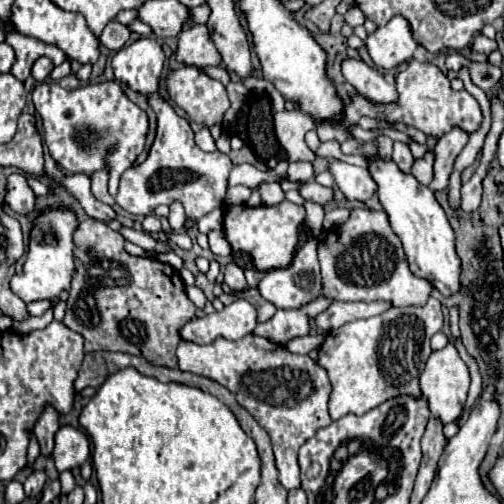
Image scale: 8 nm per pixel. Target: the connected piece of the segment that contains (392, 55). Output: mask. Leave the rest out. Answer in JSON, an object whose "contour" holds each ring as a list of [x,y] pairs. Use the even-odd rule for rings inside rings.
{"contour":[[[393,16],[385,26],[379,26],[367,38],[367,50],[373,62],[381,68],[395,68],[413,58],[417,42],[411,26],[403,16]]]}

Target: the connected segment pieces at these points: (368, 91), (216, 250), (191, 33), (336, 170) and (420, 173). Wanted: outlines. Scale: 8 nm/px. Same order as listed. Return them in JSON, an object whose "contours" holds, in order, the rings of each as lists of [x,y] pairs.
{"contours":[[[[347,58],[341,64],[341,72],[345,80],[365,98],[379,102],[379,104],[391,104],[397,100],[395,84],[389,84],[377,70],[367,66],[363,60]]],[[[211,230],[209,232],[209,246],[211,246],[213,254],[217,254],[217,256],[229,256],[231,254],[231,246],[229,246],[229,242],[223,236],[221,230]]],[[[191,24],[185,26],[181,30],[181,38],[179,38],[179,48],[175,58],[181,64],[187,66],[195,66],[199,70],[207,68],[207,66],[219,66],[221,64],[221,56],[215,48],[215,42],[209,34],[207,24]]],[[[333,160],[329,164],[329,172],[333,174],[339,190],[345,194],[349,202],[365,202],[377,190],[377,184],[369,176],[367,168],[351,166],[341,160]]],[[[431,150],[431,152],[425,152],[423,158],[417,158],[413,164],[411,174],[425,186],[429,186],[433,180],[433,162],[435,162],[435,152]]]]}

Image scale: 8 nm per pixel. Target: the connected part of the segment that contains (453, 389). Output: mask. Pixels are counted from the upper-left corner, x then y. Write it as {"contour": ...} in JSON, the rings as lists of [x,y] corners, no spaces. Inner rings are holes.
{"contour":[[[449,342],[443,350],[437,350],[429,356],[425,370],[421,374],[421,392],[429,402],[431,414],[439,418],[443,424],[449,424],[457,420],[463,412],[463,404],[467,400],[467,390],[469,390],[469,370],[467,364],[461,360],[457,348],[453,342]]]}

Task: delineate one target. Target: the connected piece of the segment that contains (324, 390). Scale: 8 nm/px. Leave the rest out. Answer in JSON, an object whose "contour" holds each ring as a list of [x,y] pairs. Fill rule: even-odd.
{"contour":[[[247,334],[237,342],[231,342],[223,336],[219,336],[211,344],[181,340],[177,346],[177,358],[179,370],[211,378],[235,394],[237,402],[271,436],[279,482],[287,490],[299,488],[301,480],[297,454],[291,452],[297,452],[303,442],[313,438],[317,428],[331,424],[331,416],[327,410],[331,382],[325,368],[321,368],[309,356],[293,354],[285,346],[255,334]]]}

